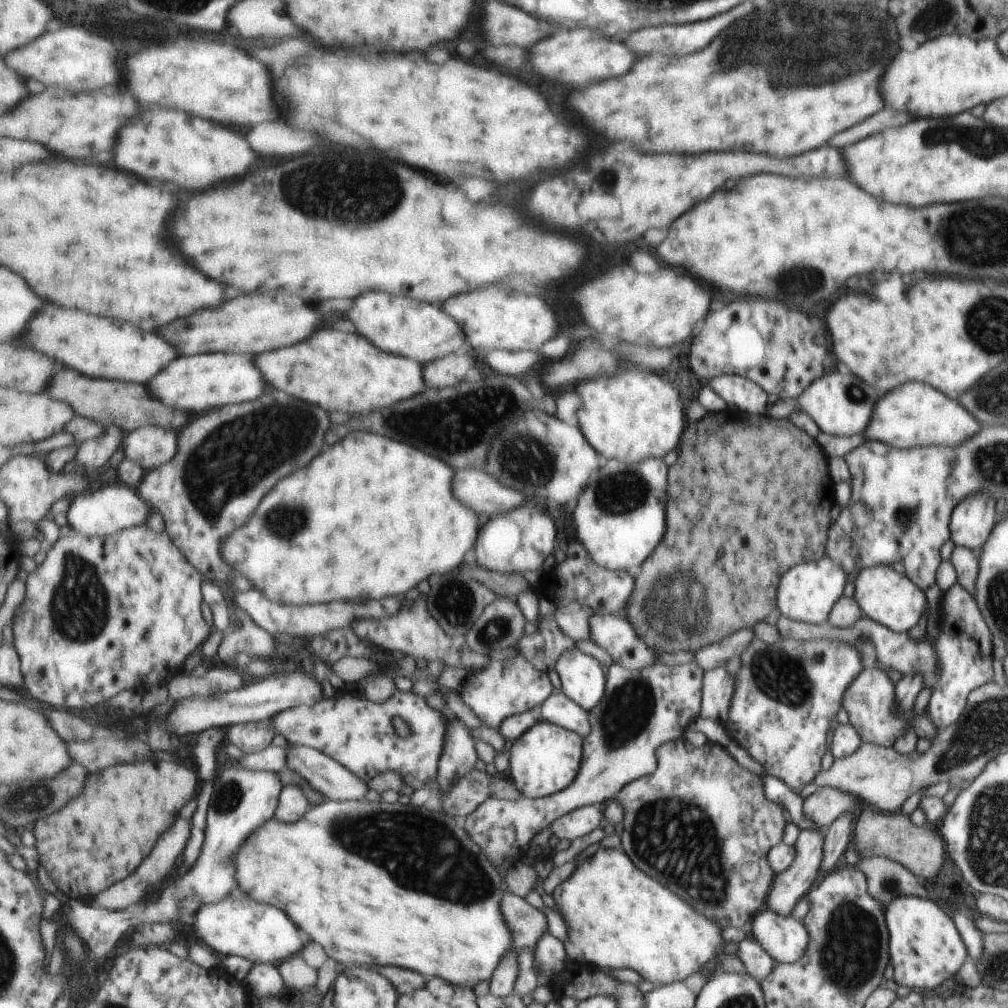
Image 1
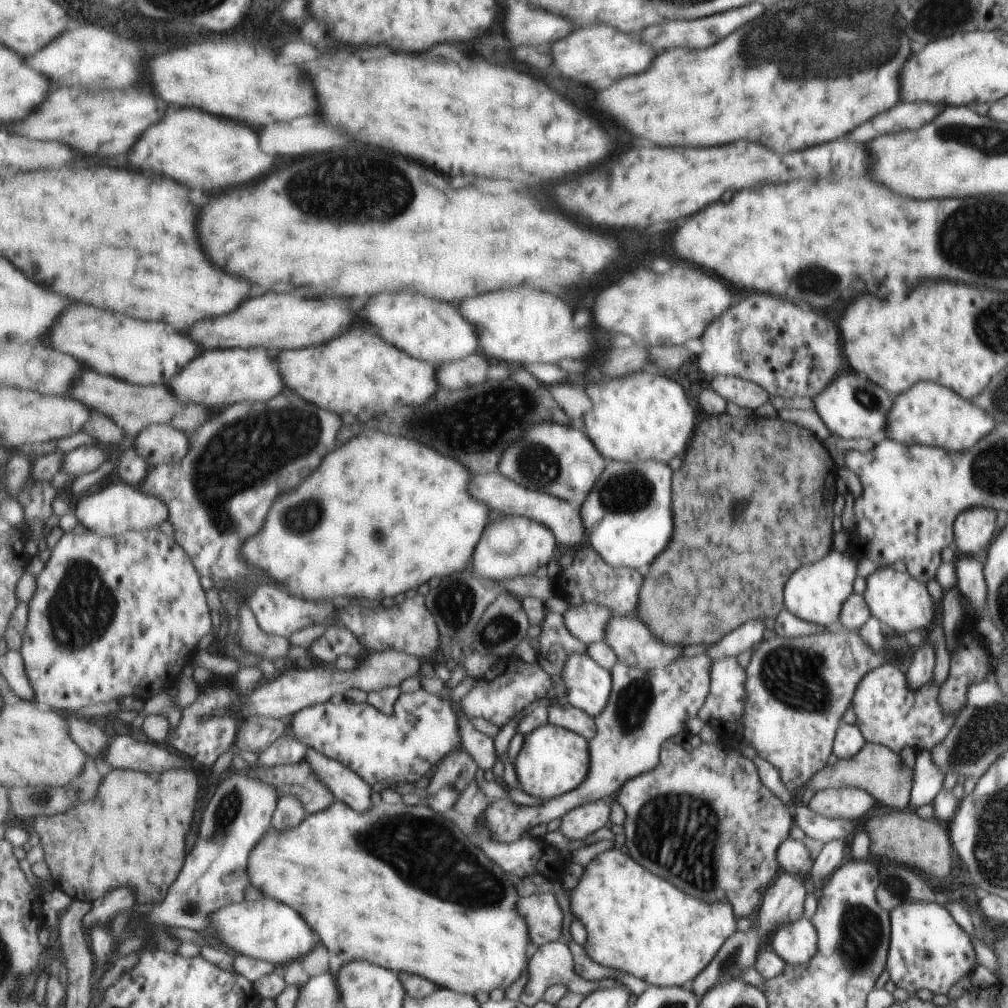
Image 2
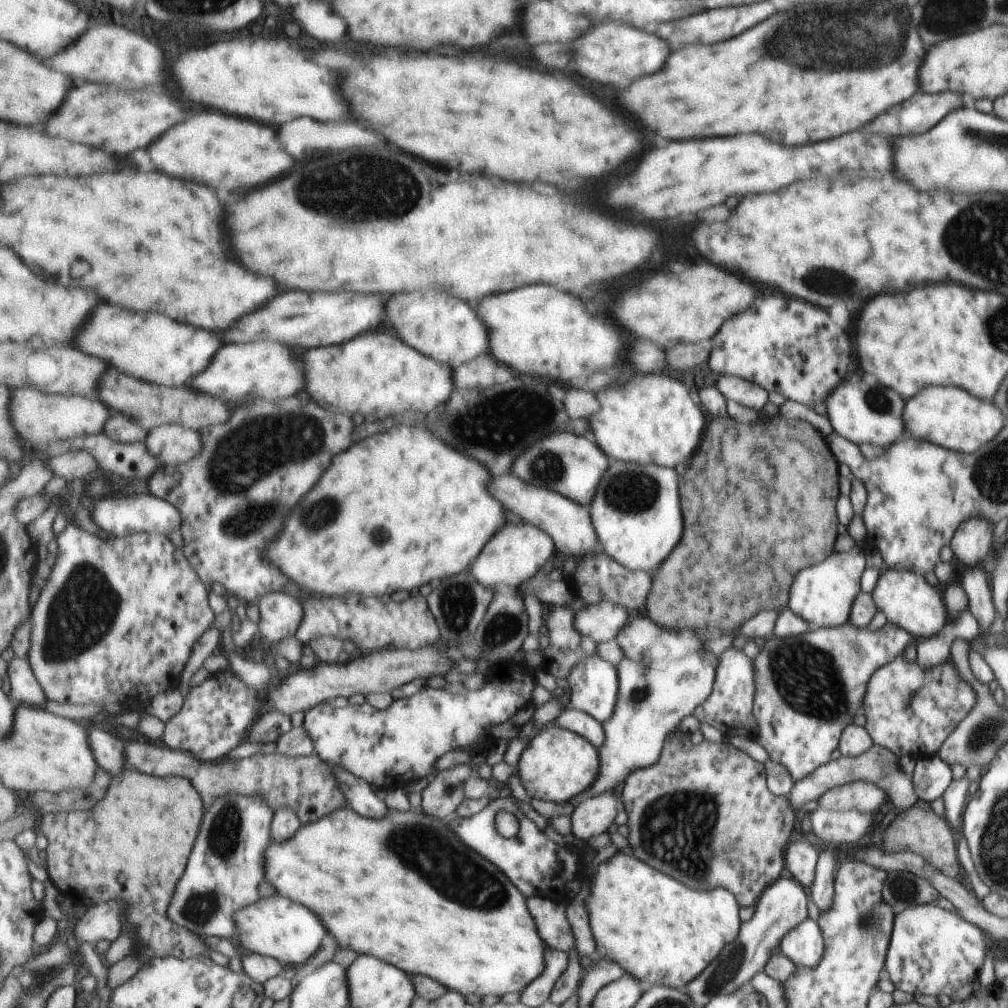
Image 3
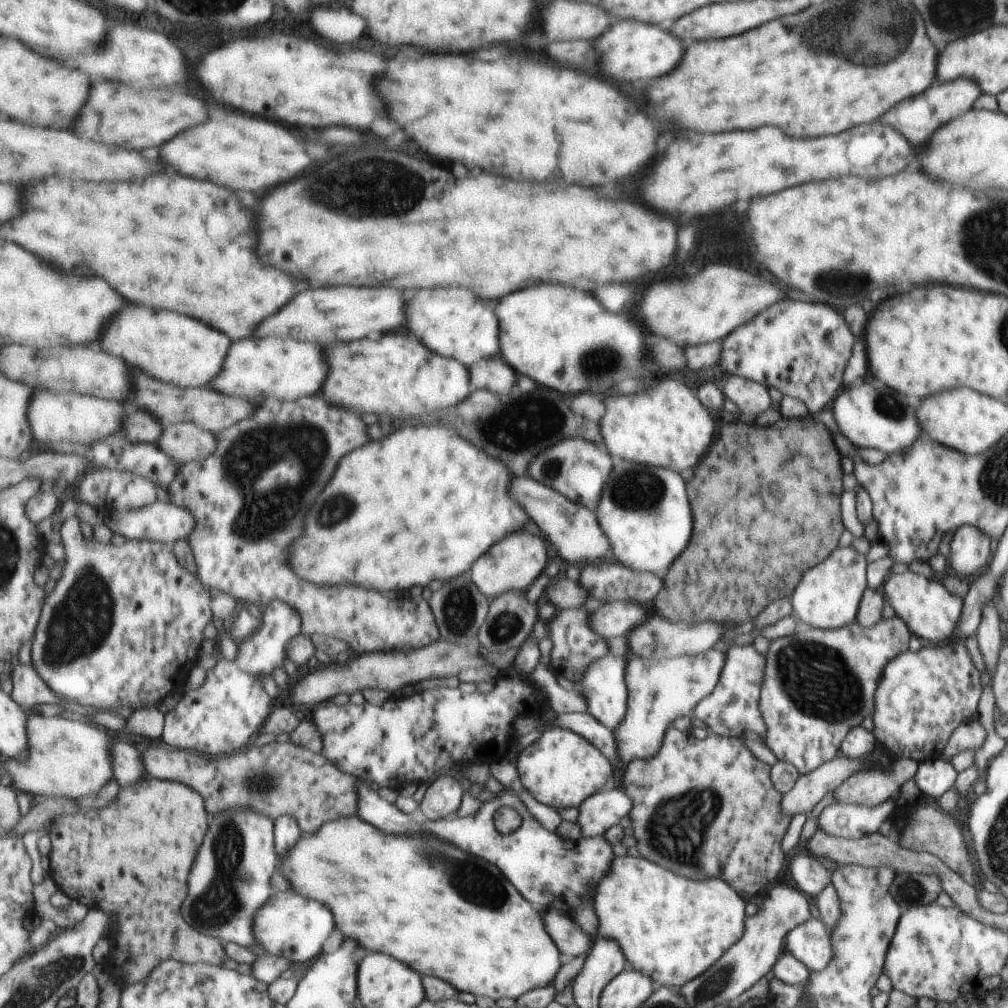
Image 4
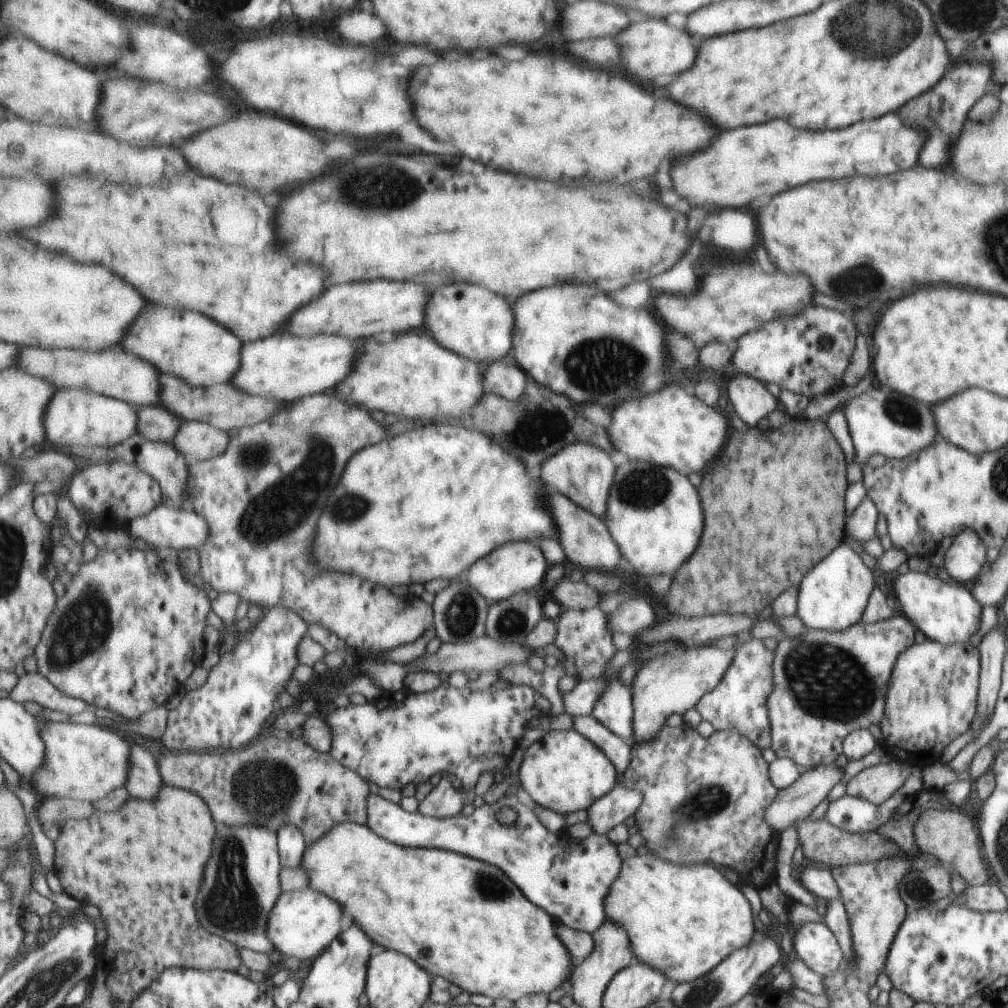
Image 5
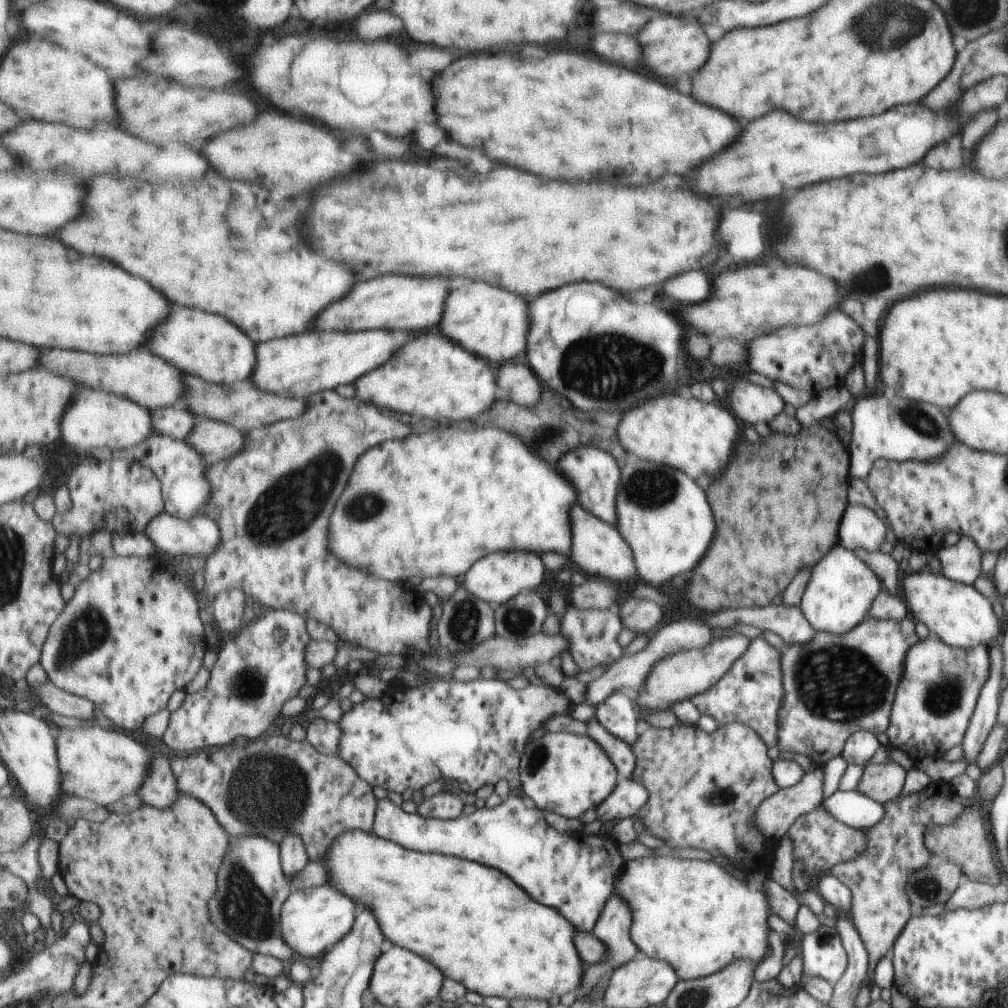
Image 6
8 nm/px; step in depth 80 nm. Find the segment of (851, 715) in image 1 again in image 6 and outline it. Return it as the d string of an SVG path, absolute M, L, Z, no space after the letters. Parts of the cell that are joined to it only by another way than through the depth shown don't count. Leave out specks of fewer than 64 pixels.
M933 634L917 641L911 646L905 658L903 676L896 686L890 714L891 721L888 728L884 730L888 738L887 746L905 752L914 761L913 767L927 757L942 758L943 753L964 740L968 722L975 712L980 690L989 676L991 676L991 658L986 646L950 648Z

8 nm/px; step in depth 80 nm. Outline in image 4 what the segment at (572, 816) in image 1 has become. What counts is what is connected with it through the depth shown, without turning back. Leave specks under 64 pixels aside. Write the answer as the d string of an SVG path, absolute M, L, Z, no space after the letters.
M612 785L595 792L577 806L576 822L580 828L580 837L596 837L614 824L625 814L631 812L633 800Z

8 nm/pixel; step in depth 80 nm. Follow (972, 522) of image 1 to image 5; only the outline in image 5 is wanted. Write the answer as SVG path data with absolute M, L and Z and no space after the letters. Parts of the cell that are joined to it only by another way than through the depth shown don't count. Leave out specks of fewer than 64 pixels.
M963 529L952 538L945 551L942 567L952 580L963 584L972 582L982 572L985 562L985 542L971 529Z

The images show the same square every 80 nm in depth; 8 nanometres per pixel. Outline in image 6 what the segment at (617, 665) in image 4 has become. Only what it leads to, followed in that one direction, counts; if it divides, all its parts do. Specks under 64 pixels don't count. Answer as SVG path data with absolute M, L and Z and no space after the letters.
M615 691L595 705L594 717L597 722L609 734L628 745L636 741L641 727L633 701L621 691Z

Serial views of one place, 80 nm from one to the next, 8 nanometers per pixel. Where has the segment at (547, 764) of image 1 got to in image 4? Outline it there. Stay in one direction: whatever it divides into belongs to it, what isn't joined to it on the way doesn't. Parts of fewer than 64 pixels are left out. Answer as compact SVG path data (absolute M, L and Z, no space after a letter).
M550 727L518 752L517 774L524 790L541 804L554 809L579 806L611 783L613 766L605 754L581 735L563 727Z

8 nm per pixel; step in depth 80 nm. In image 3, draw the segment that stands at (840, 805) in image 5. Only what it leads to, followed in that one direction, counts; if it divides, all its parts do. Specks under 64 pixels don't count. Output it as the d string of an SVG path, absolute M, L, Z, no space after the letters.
M817 808L810 812L810 827L813 836L829 844L855 844L867 832L871 824L871 813L855 809L830 811Z

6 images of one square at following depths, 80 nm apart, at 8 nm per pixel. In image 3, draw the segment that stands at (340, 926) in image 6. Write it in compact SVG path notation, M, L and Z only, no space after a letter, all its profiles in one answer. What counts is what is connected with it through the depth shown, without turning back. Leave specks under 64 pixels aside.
M279 894L260 898L253 904L244 906L234 916L238 942L252 953L277 959L286 967L303 966L324 944L327 936L321 920L305 906L291 902Z

